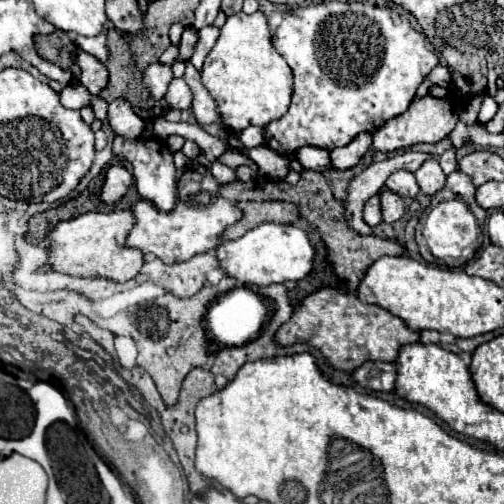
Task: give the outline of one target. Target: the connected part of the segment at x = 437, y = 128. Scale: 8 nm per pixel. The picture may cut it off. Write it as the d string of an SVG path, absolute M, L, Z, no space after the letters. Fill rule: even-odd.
M426 94L422 98L414 98L410 108L402 116L388 120L382 128L378 128L378 132L374 132L374 150L394 152L398 148L408 148L408 146L420 144L420 142L436 144L454 130L456 122L458 122L458 112L450 102L434 98L432 94Z

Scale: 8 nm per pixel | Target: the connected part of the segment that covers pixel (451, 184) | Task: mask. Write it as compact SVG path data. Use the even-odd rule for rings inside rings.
M456 170L456 172L452 172L452 174L446 178L446 186L432 196L432 204L430 204L426 210L430 210L434 204L440 204L440 202L444 202L444 200L462 200L462 202L468 204L468 208L474 212L476 220L478 220L478 222L484 222L486 210L476 202L474 194L476 194L476 186L472 184L472 178L470 178L468 174Z

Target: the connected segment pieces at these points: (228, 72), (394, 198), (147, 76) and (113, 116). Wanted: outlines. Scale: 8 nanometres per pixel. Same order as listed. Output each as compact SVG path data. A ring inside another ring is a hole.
M260 10L254 14L238 12L228 16L202 68L202 84L218 102L224 126L234 134L250 124L264 128L272 120L278 120L290 106L292 80L292 70L276 52L268 18Z
M382 192L380 198L382 198L382 218L384 218L384 222L396 222L404 216L406 204L398 194Z
M154 62L150 64L146 70L144 70L144 84L146 88L150 90L150 94L160 100L166 96L166 90L168 90L168 84L172 80L172 70L168 64L162 64L162 62Z
M114 100L108 108L108 122L112 126L112 130L120 136L126 138L140 138L142 136L142 128L144 128L144 120L138 118L130 106L128 100Z

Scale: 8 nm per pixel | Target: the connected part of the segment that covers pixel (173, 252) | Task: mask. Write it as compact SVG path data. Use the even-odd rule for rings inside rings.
M188 170L178 180L178 204L172 212L160 212L154 204L138 202L134 204L136 226L132 228L126 244L142 250L144 254L152 252L162 262L174 264L190 260L196 254L214 250L222 244L222 234L228 226L242 218L242 210L220 194L220 184L210 172Z

